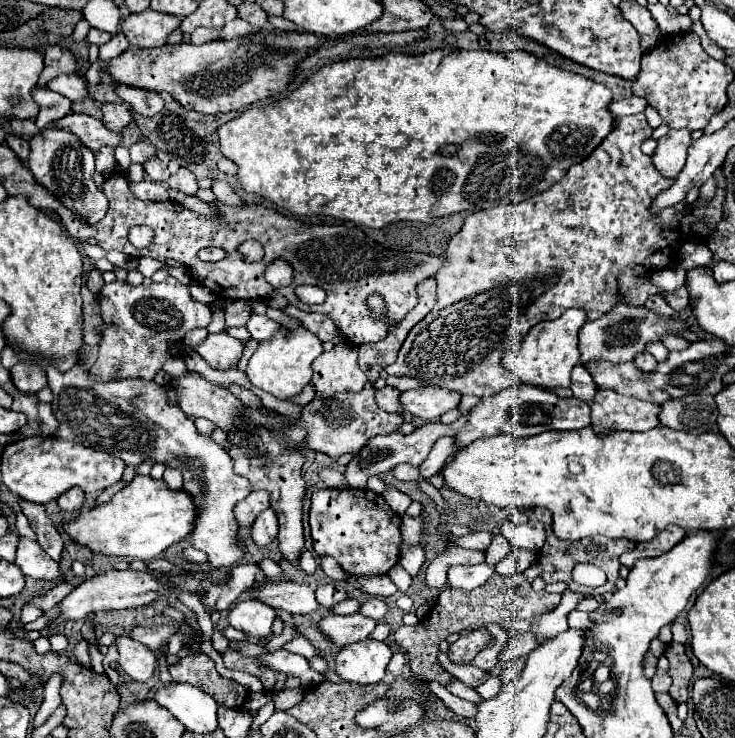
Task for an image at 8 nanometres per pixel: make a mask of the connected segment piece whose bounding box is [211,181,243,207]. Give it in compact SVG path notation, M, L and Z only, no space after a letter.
M213 181L211 191L215 193L215 197L225 203L225 205L243 205L243 201L239 199L239 195L233 191L233 187L227 181Z

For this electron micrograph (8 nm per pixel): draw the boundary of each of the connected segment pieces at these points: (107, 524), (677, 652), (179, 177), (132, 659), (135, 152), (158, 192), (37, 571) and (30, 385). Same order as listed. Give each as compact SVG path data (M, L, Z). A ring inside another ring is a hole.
M137 475L107 505L83 509L73 521L65 523L65 531L79 547L89 547L103 555L133 557L151 561L173 543L187 539L195 529L197 505L185 489L169 489L163 479Z
M675 641L667 643L665 657L669 659L669 675L673 679L669 695L673 697L675 703L683 703L683 701L687 701L689 683L693 677L693 665L685 653L685 645L675 643Z
M181 167L175 175L171 175L171 177L167 179L167 185L169 185L171 189L175 189L175 191L185 193L185 195L193 195L193 193L199 189L195 175L193 175L191 171L187 171L185 167Z
M119 637L117 639L119 649L119 665L121 669L133 679L133 681L147 681L153 677L157 669L157 653L149 651L149 647L133 641L131 637Z
M133 143L131 145L131 159L135 163L143 163L149 157L155 157L155 147L151 143Z
M145 179L141 183L129 181L129 187L131 187L131 191L135 193L137 199L147 199L147 201L167 201L169 199L167 187L161 185L161 183L153 183L149 179Z
M19 537L15 565L23 571L23 575L29 575L33 579L51 581L59 577L59 565L41 549L37 541L27 537Z
M19 363L11 369L11 377L15 387L19 387L19 391L33 391L37 393L39 389L43 389L47 385L47 375L43 371L41 365L33 365L33 363Z

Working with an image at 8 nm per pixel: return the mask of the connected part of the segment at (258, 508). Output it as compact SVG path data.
M253 491L253 495L249 495L243 501L239 501L235 505L235 509L233 509L239 529L251 527L255 517L259 513L263 513L265 509L269 509L269 495L265 495L265 491Z

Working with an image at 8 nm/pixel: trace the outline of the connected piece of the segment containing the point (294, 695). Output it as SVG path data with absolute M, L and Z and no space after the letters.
M285 689L281 693L275 693L273 695L273 701L275 701L275 709L281 709L281 711L287 711L291 709L293 705L299 703L299 689Z

